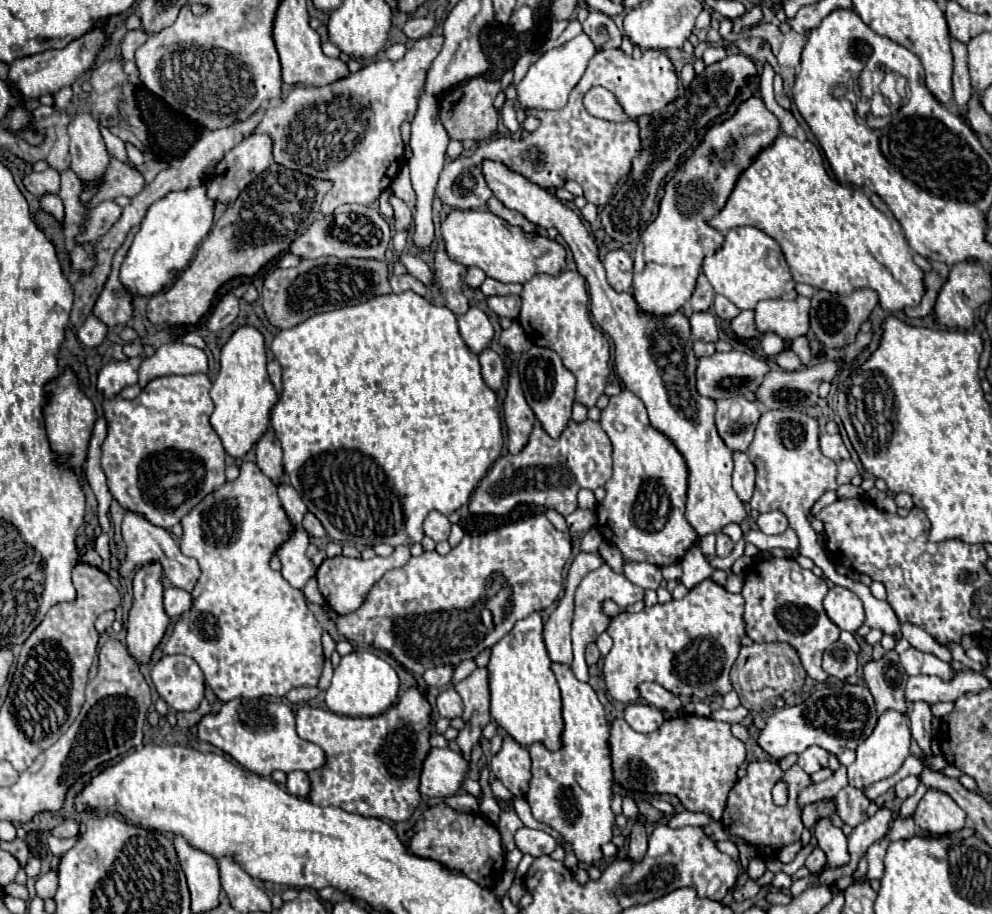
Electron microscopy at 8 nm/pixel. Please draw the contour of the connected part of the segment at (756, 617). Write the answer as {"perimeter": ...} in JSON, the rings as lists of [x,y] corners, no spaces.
{"perimeter":[[[769,557],[755,563],[747,571],[741,595],[745,599],[747,635],[755,643],[791,643],[797,649],[807,675],[817,681],[825,681],[827,675],[821,669],[821,655],[825,651],[825,645],[831,645],[839,639],[839,629],[835,629],[827,613],[823,613],[823,597],[827,595],[825,579],[815,577],[795,559]]]}

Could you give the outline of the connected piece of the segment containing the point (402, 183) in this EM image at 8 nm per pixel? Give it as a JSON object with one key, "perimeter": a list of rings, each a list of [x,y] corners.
{"perimeter":[[[407,165],[399,167],[399,173],[397,173],[397,177],[393,179],[391,187],[393,187],[395,197],[399,197],[401,201],[405,201],[407,207],[413,209],[413,205],[415,205],[415,193],[413,193],[413,189],[411,189],[411,181],[409,181],[409,169],[407,169]]]}

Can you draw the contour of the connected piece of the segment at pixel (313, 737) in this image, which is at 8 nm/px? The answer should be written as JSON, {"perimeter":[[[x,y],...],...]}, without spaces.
{"perimeter":[[[417,685],[409,687],[397,705],[387,709],[377,717],[345,717],[335,715],[329,709],[303,705],[295,713],[297,717],[297,735],[305,741],[319,745],[325,751],[325,765],[309,771],[311,791],[305,797],[307,801],[327,807],[343,807],[347,813],[359,813],[365,817],[381,817],[389,821],[407,821],[421,803],[419,779],[423,771],[423,763],[431,751],[429,739],[433,729],[433,707],[425,699],[425,695],[417,689]]]}

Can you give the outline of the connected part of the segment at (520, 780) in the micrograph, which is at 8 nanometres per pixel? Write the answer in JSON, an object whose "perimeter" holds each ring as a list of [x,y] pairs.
{"perimeter":[[[505,735],[501,751],[491,759],[493,775],[519,799],[527,797],[531,781],[529,751]]]}

